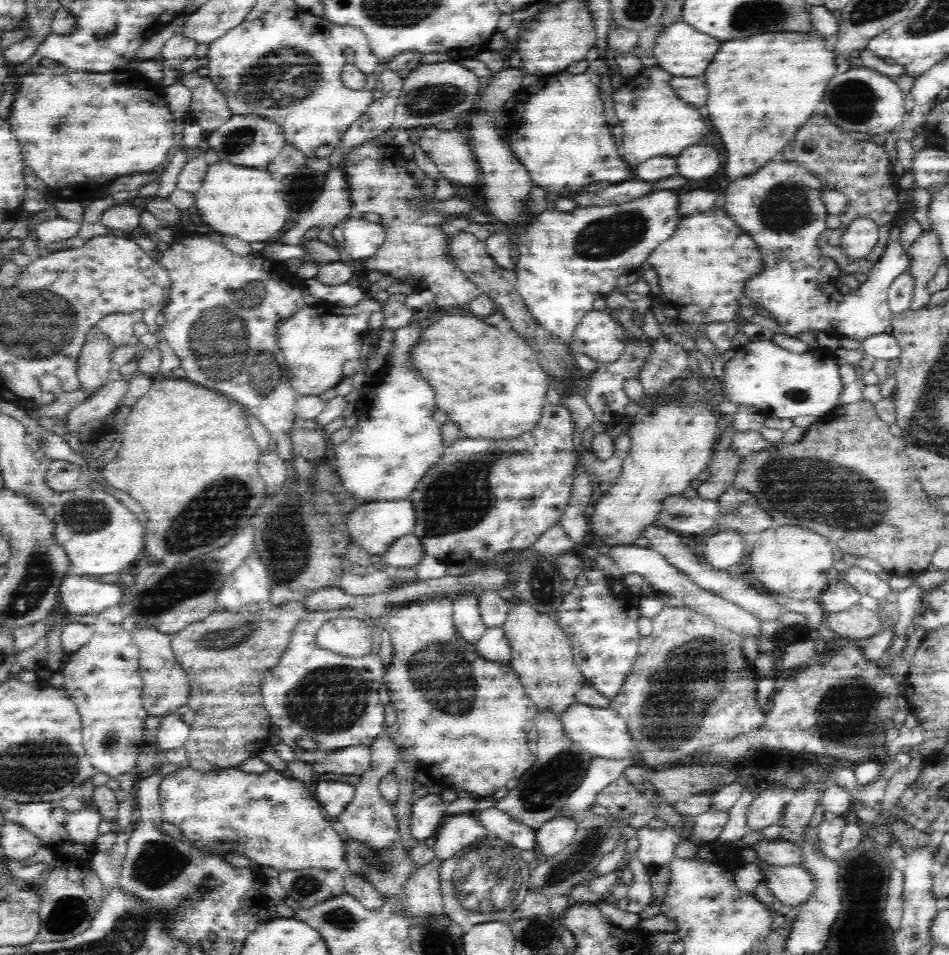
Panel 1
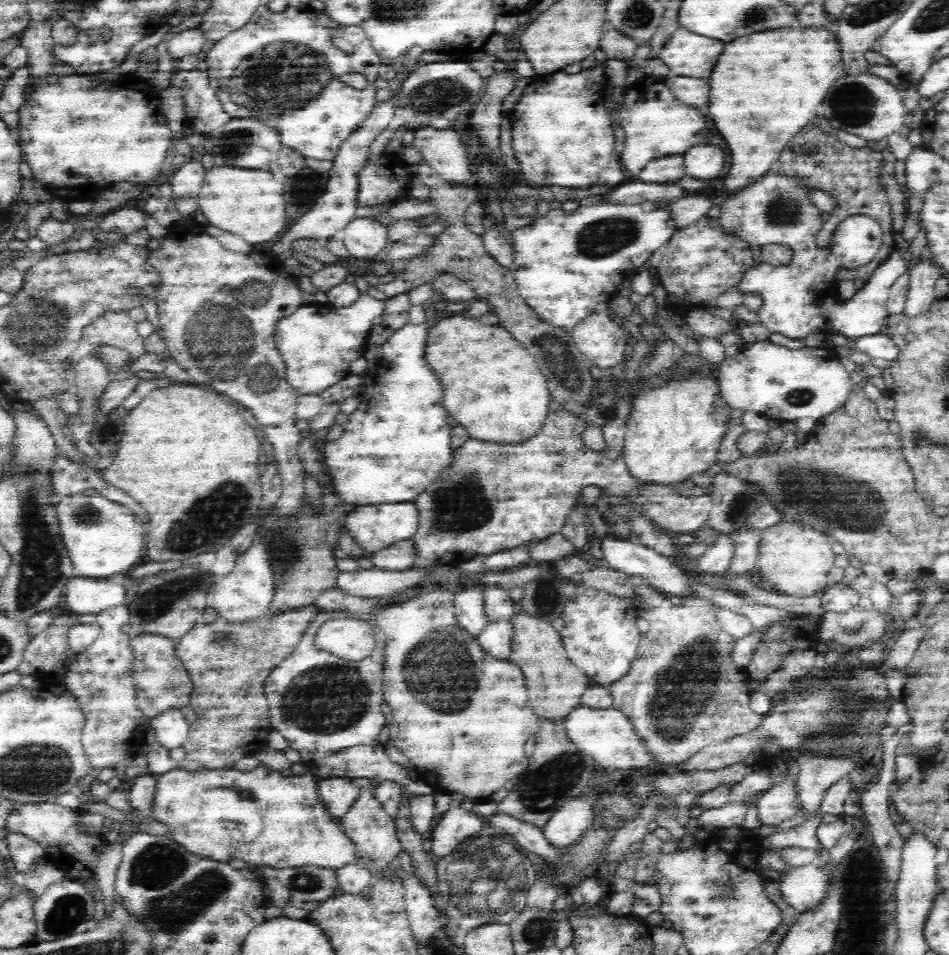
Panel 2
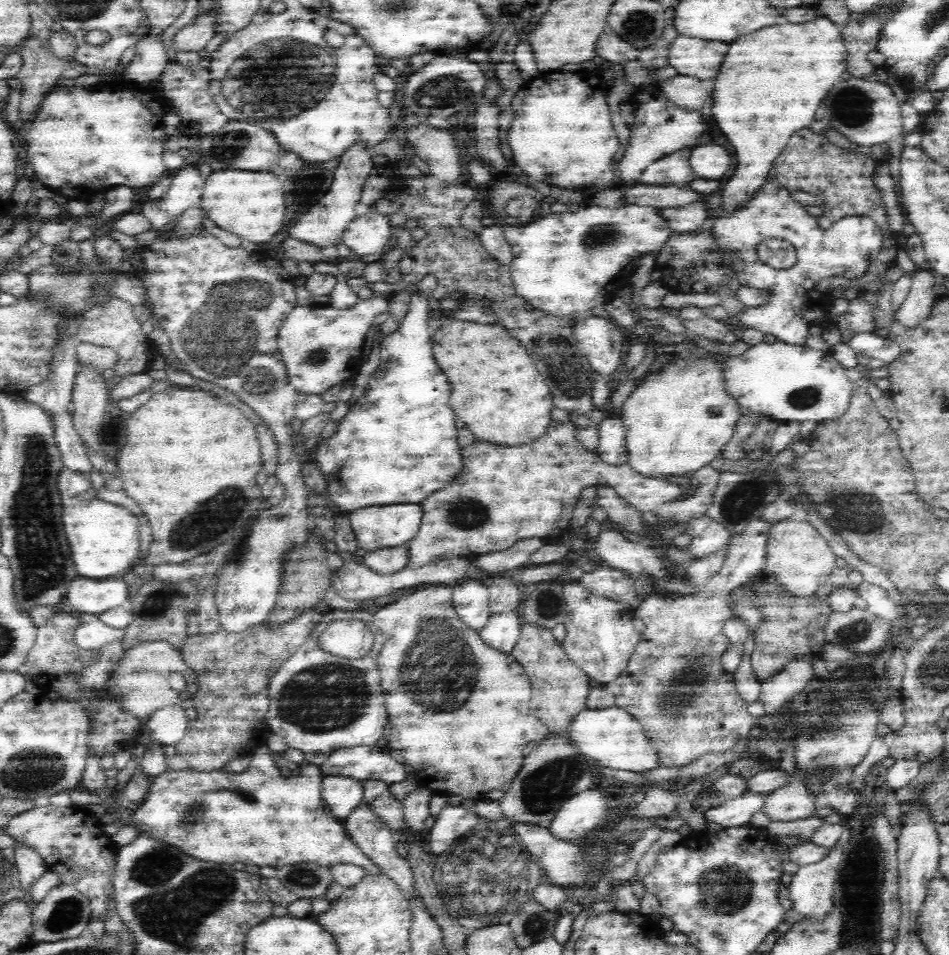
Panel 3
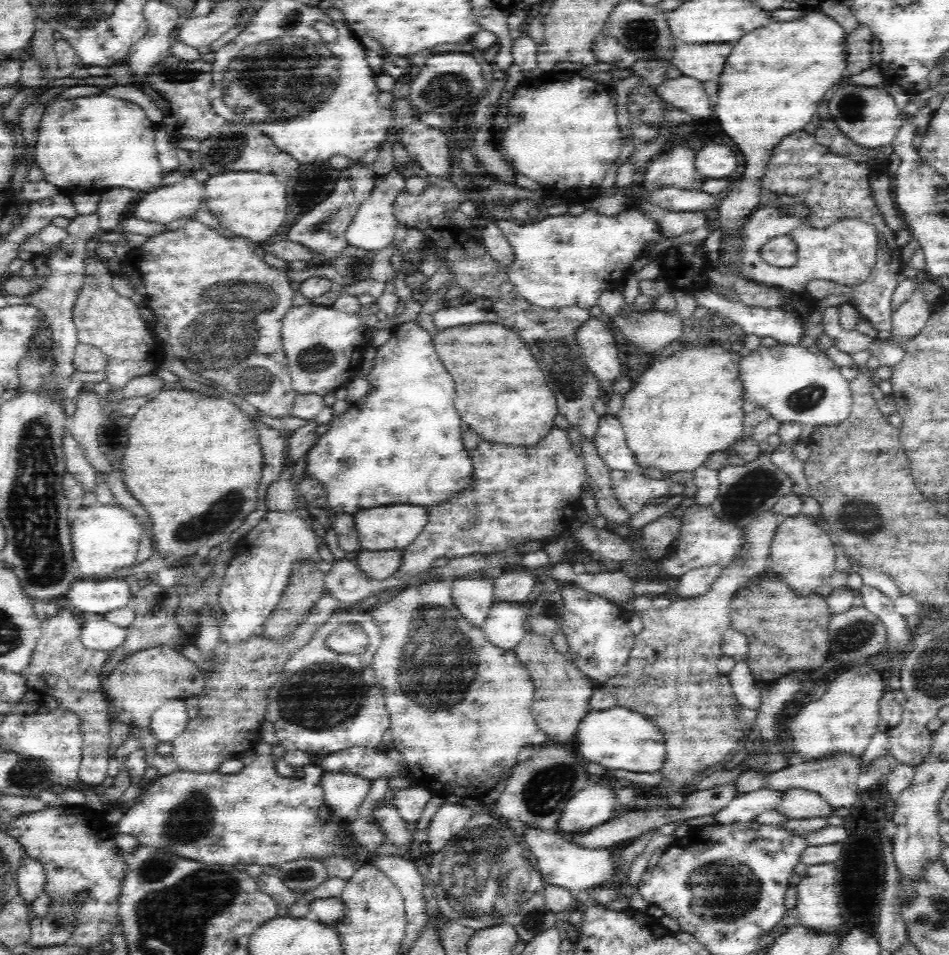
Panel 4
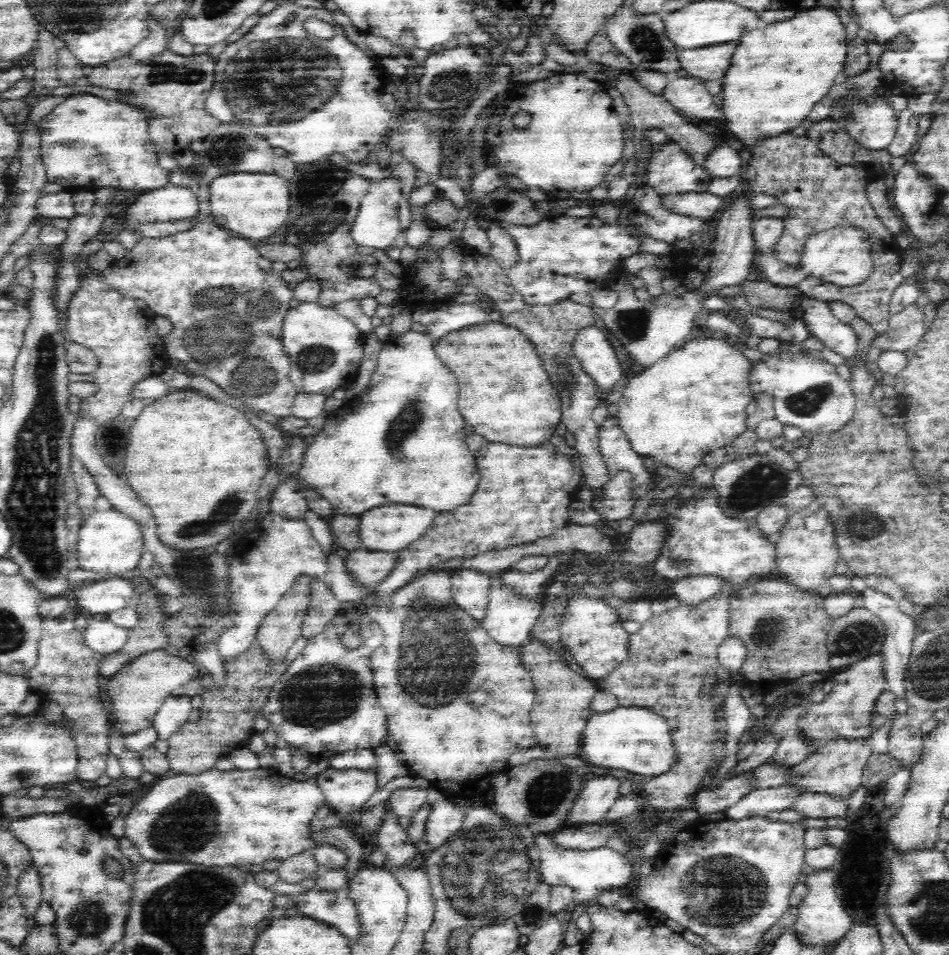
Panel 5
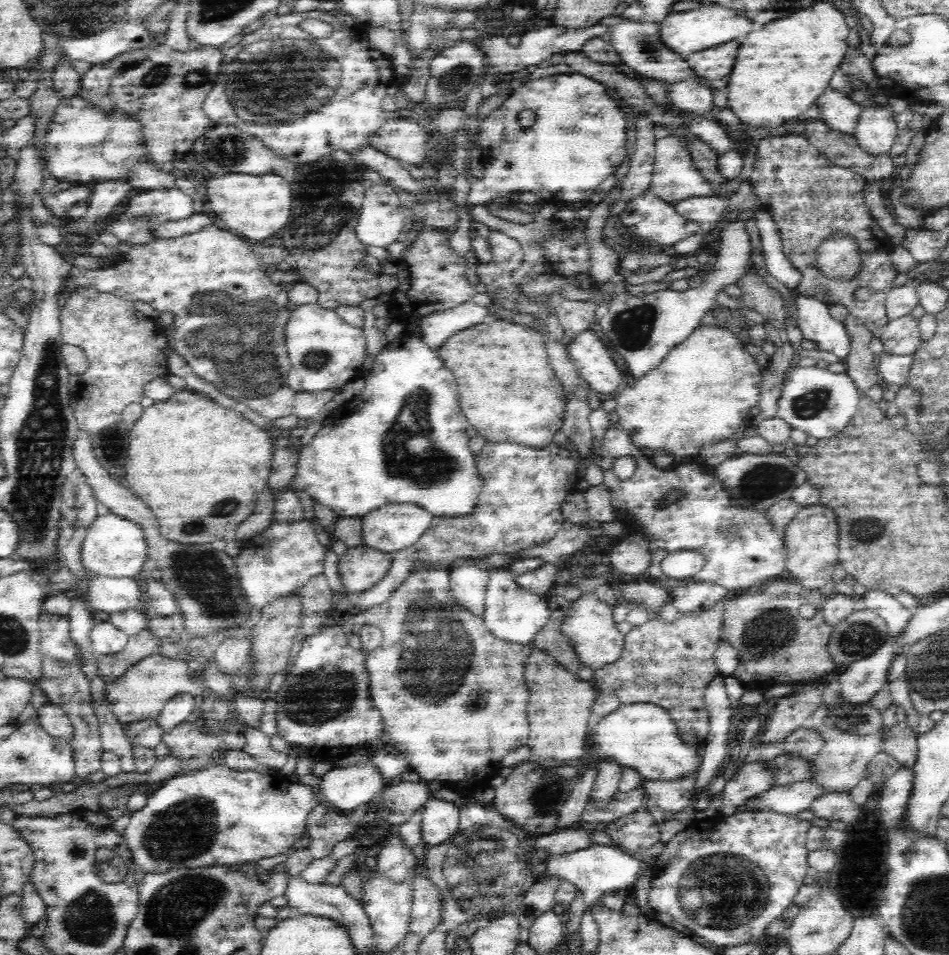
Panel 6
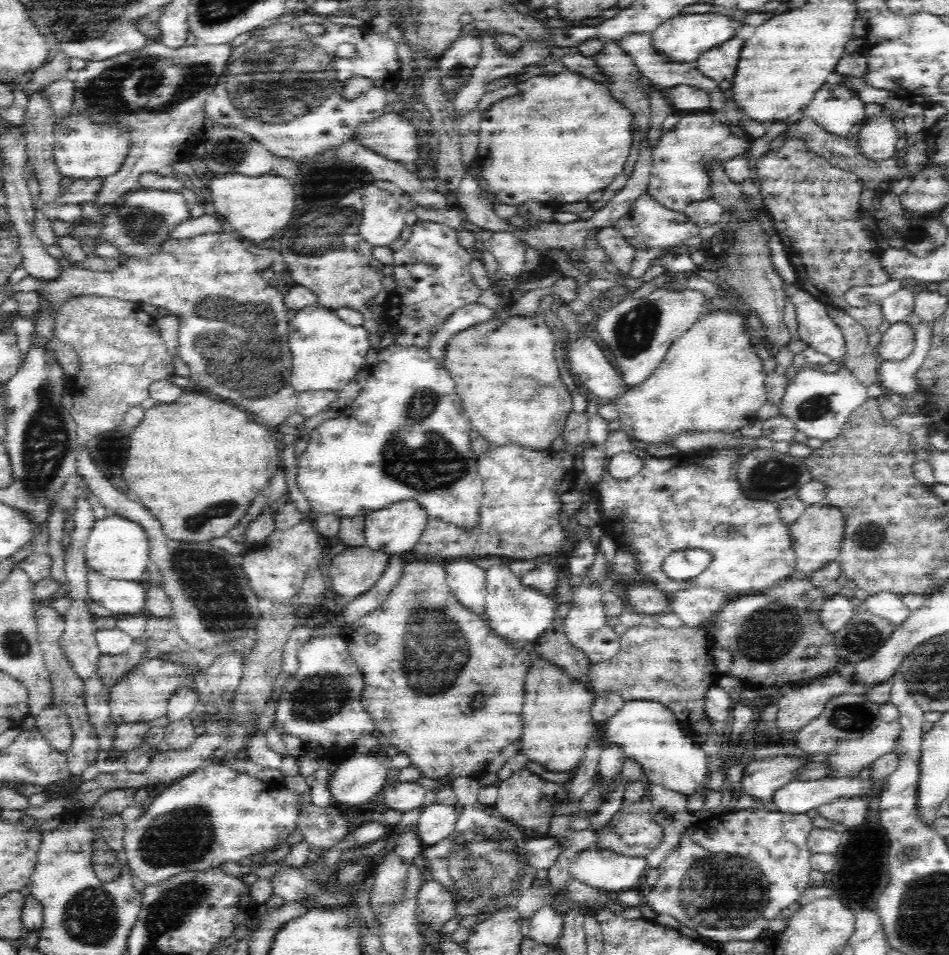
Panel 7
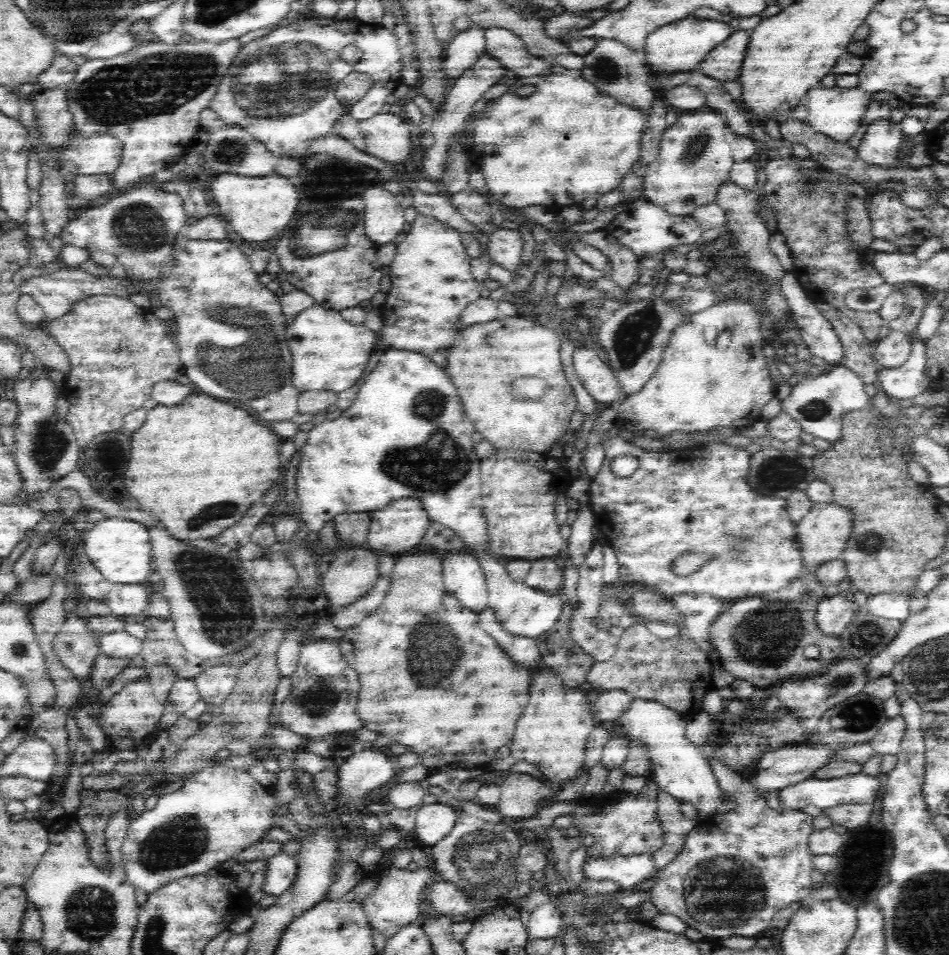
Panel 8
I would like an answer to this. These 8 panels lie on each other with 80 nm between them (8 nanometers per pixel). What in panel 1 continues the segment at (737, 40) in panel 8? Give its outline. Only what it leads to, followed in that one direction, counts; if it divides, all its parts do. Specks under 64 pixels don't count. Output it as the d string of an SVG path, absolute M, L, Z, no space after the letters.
M681 18L680 22L672 24L670 28L666 28L659 34L655 40L653 52L660 69L674 77L690 78L705 74L710 66L708 62L712 62L718 48L720 48L720 42L716 38L708 38L706 34L693 30Z

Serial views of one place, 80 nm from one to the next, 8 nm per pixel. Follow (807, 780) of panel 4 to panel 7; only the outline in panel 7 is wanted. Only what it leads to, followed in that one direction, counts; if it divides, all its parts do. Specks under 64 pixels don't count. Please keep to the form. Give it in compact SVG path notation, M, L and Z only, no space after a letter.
M881 722L868 736L860 740L840 742L828 758L836 777L858 777L859 772L872 765L880 756L894 753L899 746L902 726L900 722Z

